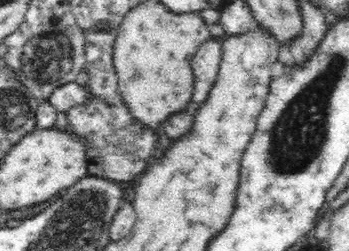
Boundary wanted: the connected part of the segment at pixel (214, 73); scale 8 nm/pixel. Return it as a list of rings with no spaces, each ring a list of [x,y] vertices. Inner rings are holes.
[[[206,38],[191,59],[194,72],[192,101],[196,103],[205,103],[210,89],[216,83],[222,60],[222,40],[223,38]]]

